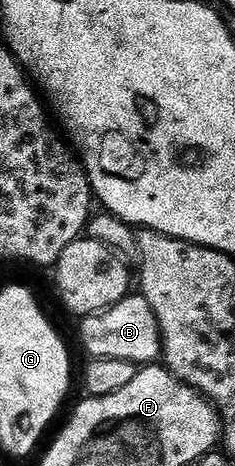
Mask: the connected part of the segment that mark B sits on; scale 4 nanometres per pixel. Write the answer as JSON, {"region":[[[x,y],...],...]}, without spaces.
{"region":[[[129,295],[121,299],[113,307],[100,313],[82,318],[79,324],[79,341],[88,354],[94,359],[125,359],[137,366],[158,362],[163,355],[163,336],[157,323],[157,315],[153,315],[153,307],[149,307],[149,299],[141,295]]]}

